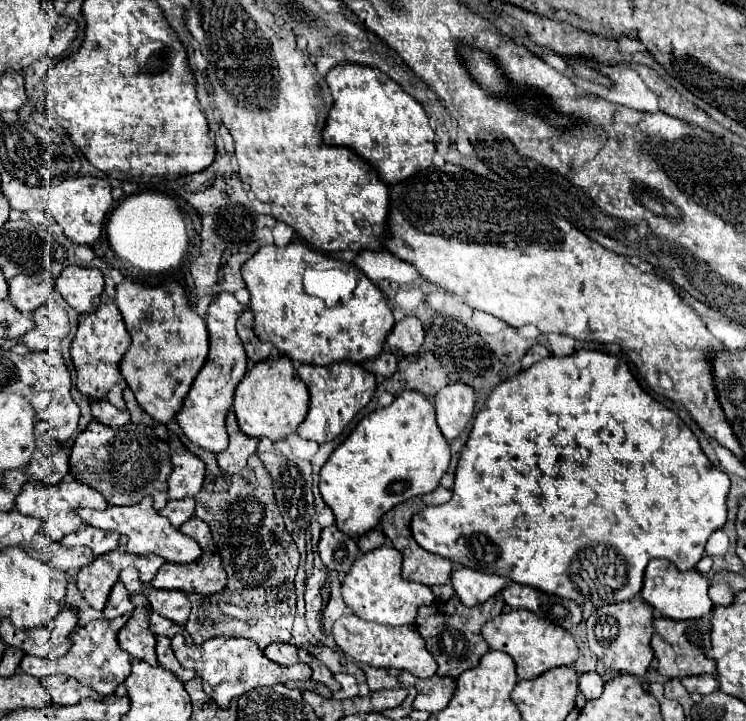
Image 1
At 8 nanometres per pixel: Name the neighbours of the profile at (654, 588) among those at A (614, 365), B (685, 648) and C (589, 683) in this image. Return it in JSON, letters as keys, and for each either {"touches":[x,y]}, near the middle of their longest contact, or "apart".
{"A":{"touches":[669,561]},"B":{"touches":[682,619]},"C":"apart"}

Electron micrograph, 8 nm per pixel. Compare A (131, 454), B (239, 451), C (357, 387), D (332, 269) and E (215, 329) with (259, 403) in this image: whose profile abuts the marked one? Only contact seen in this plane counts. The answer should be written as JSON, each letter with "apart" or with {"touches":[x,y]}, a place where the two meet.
{"A":"apart","B":{"touches":[239,426]},"C":{"touches":[308,396]},"D":{"touches":[284,354]},"E":{"touches":[237,386]}}

